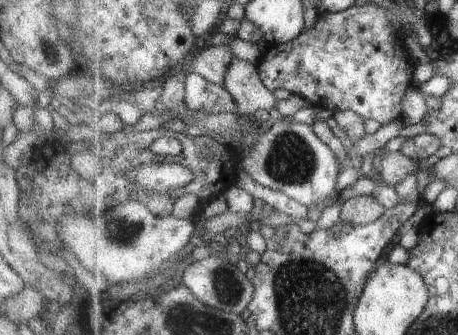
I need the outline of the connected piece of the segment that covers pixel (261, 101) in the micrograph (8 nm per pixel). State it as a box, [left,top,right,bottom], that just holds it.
[225,57,277,125]

